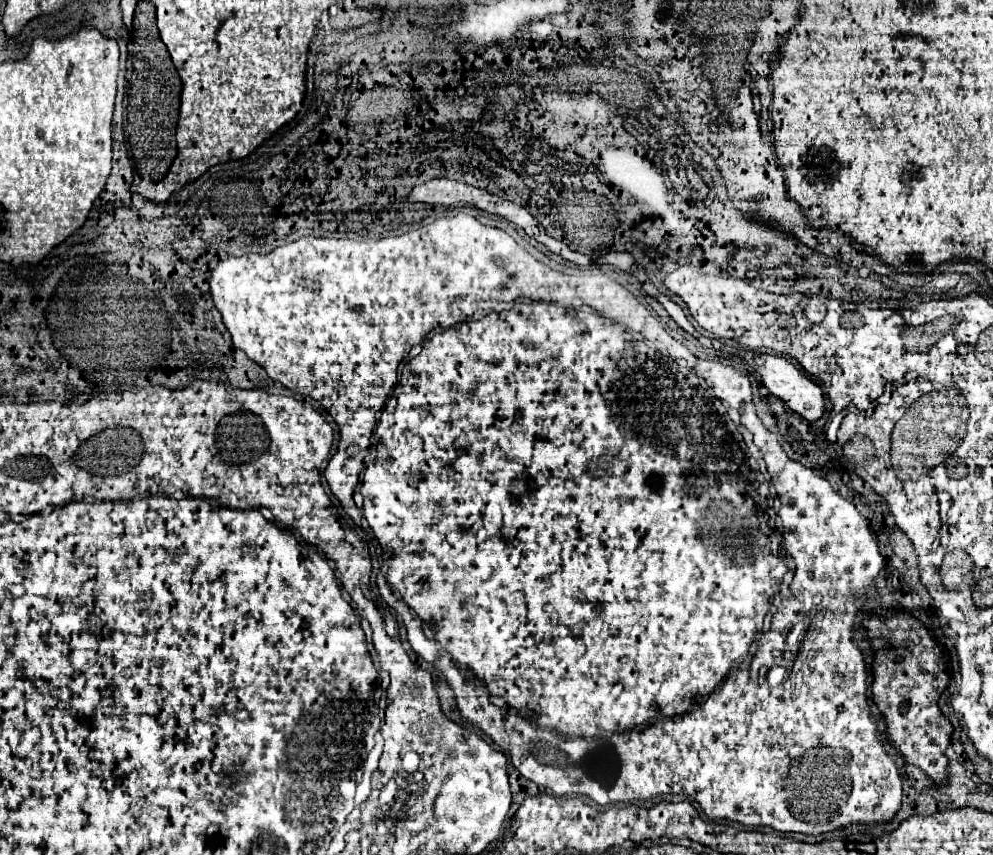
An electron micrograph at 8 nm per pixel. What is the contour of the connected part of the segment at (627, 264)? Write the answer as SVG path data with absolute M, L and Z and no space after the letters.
M617 251L615 253L605 253L601 263L611 263L617 269L631 271L631 267L633 267L633 255L629 255L629 253L617 253Z

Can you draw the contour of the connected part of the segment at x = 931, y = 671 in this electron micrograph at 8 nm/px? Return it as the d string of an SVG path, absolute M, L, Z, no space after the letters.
M903 613L889 619L863 619L863 625L869 629L875 647L873 701L887 721L889 739L905 761L919 765L935 781L945 781L945 749L953 727L937 707L939 695L949 685L939 647L917 619Z

